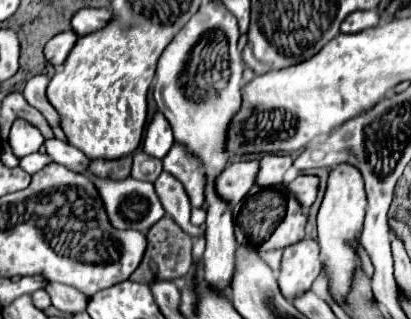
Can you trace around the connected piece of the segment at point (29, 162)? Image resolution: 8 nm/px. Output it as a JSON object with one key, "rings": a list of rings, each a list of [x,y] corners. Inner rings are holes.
{"rings":[[[34,152],[34,154],[26,156],[24,160],[20,160],[20,168],[26,170],[28,174],[36,174],[46,164],[50,164],[50,158],[46,154],[40,154],[40,152]]]}

